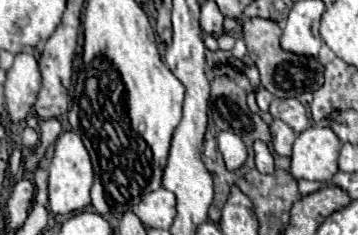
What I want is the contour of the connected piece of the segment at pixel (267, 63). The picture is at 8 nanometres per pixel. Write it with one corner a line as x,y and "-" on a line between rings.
246,18
242,22
242,36
248,48
248,56
252,58
254,66
260,70
260,84
274,96
278,98
298,98
302,92
314,92
318,86
322,86
324,78
324,66
320,60
312,58
302,58
290,52
284,52
278,44
282,30
278,28
276,22
264,20
264,18

